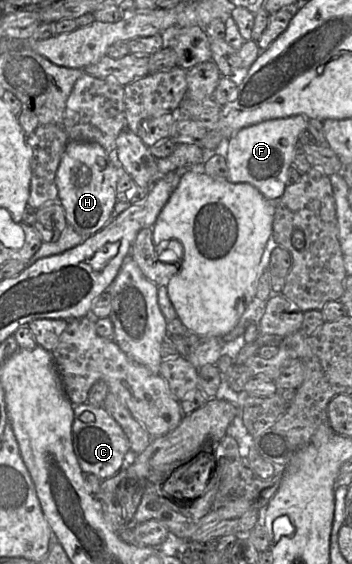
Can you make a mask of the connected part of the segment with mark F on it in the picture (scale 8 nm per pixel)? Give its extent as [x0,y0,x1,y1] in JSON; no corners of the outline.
[220,115,308,201]

